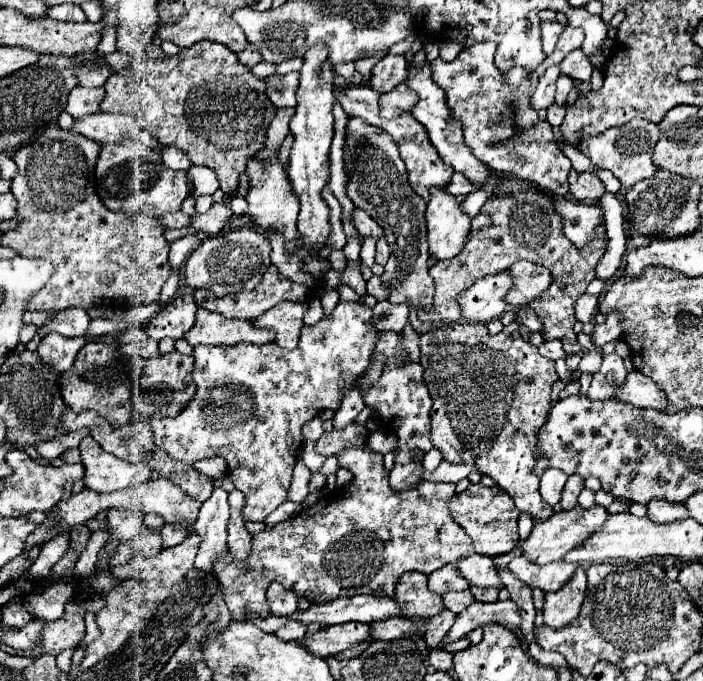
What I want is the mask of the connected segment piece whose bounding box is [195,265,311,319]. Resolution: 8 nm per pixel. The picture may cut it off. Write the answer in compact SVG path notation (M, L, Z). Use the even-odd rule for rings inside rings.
M269 265L267 273L263 273L263 281L253 289L253 291L239 291L239 293L229 293L225 297L215 297L211 291L207 289L195 289L195 301L199 307L213 311L213 313L221 313L223 317L229 319L255 319L259 317L263 311L271 309L273 305L277 305L279 301L297 301L297 303L305 303L309 299L309 287L303 283L295 283L287 277L283 277L279 273L279 269L275 265Z

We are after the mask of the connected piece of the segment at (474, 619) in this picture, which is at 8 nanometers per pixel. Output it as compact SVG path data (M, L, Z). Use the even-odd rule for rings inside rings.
M495 601L495 603L473 603L469 605L463 613L457 615L455 625L449 629L449 633L445 635L443 643L449 641L457 641L463 639L469 631L489 625L489 623L499 623L505 627L519 627L523 621L519 607L515 605L515 601Z

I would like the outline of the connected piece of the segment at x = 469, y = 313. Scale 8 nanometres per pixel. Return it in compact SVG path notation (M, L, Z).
M509 271L479 279L459 297L463 317L473 323L489 323L493 319L499 319L509 307L505 295L511 291L513 283L515 279Z

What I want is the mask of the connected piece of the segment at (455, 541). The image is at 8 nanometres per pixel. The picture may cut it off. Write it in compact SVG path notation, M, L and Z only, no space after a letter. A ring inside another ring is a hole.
M367 447L359 449L345 449L343 453L337 453L339 465L353 471L355 479L347 489L333 491L329 497L323 497L303 509L293 519L287 519L285 523L277 523L273 527L265 527L257 535L253 535L253 549L247 557L247 561L241 565L231 553L225 553L219 561L215 561L215 575L223 589L223 601L227 603L231 611L233 621L247 621L249 611L259 615L261 619L270 613L266 600L266 591L271 581L283 583L287 589L297 591L303 597L317 601L333 601L337 597L353 597L353 595L395 595L395 585L399 577L407 571L421 571L421 573L433 573L435 569L457 563L457 569L461 575L469 581L469 585L477 585L481 589L503 589L503 583L499 581L499 575L493 567L493 559L487 555L481 555L475 551L471 537L463 531L461 525L455 523L455 519L449 513L449 501L455 493L453 483L429 483L421 481L419 487L395 493L389 487L389 473L383 467L383 457Z

